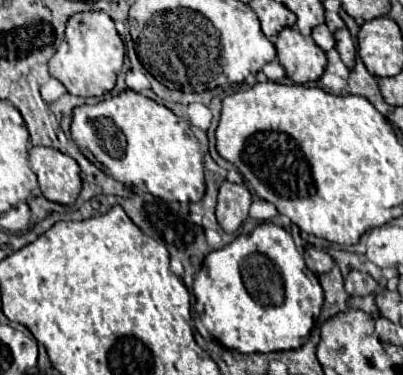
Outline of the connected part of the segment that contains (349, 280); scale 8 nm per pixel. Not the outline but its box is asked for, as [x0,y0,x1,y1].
[344,271,378,295]

